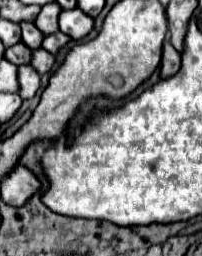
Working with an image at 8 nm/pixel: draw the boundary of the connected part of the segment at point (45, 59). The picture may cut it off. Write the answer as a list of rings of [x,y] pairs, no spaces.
[[[38,48],[38,50],[34,50],[34,58],[30,64],[36,68],[38,74],[46,74],[54,66],[54,60],[56,58],[50,52],[46,52],[44,48]]]

